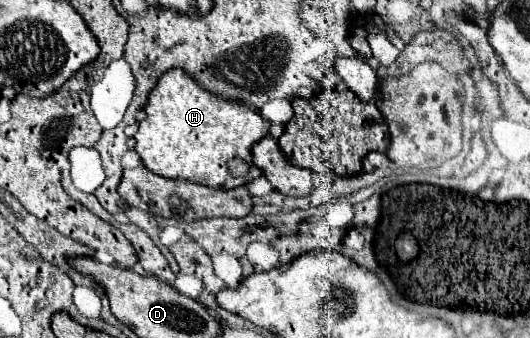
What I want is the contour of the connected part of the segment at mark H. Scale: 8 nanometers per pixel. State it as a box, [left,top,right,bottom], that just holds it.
[134,70,268,190]

